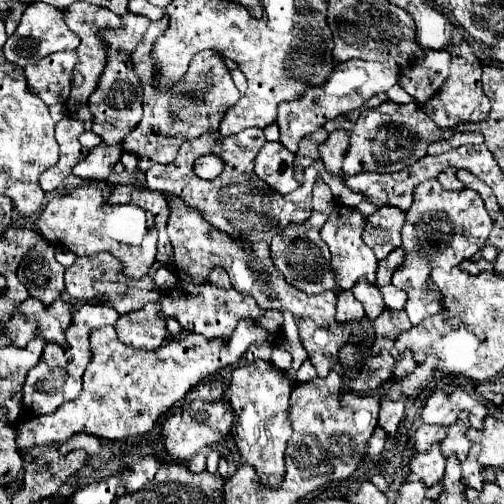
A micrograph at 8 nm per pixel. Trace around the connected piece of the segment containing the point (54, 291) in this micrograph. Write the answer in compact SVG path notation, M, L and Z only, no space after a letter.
M40 239L28 253L24 253L18 267L18 279L28 289L30 297L38 297L42 303L50 305L62 295L64 268L71 267L76 258L70 250L58 251L48 239Z

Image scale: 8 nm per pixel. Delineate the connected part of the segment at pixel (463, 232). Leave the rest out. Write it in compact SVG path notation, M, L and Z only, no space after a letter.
M436 179L424 181L416 187L414 203L406 211L406 221L402 227L402 249L406 253L406 259L392 277L392 285L408 293L404 309L412 321L422 321L444 311L442 293L430 279L432 269L448 269L474 257L486 245L490 231L492 219L476 191L446 191Z

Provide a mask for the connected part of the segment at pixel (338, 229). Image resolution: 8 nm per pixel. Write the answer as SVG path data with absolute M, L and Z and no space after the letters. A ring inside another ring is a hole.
M336 205L334 211L328 215L320 237L324 239L324 243L330 247L332 253L332 271L336 275L336 283L340 289L352 289L352 285L364 277L370 283L376 281L376 255L374 251L362 241L362 233L366 227L366 215L360 213L356 207L348 207L348 205Z

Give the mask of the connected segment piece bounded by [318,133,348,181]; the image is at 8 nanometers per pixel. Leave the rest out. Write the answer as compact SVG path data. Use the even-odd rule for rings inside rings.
M330 133L330 137L320 145L318 151L320 151L320 159L324 161L324 169L328 173L338 175L344 181L344 177L348 175L340 169L340 165L344 161L344 153L348 151L348 143L334 143L334 133Z

